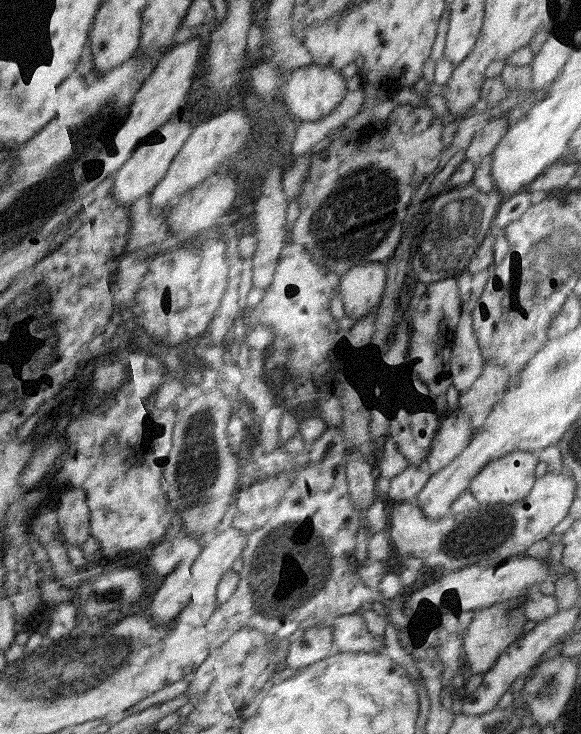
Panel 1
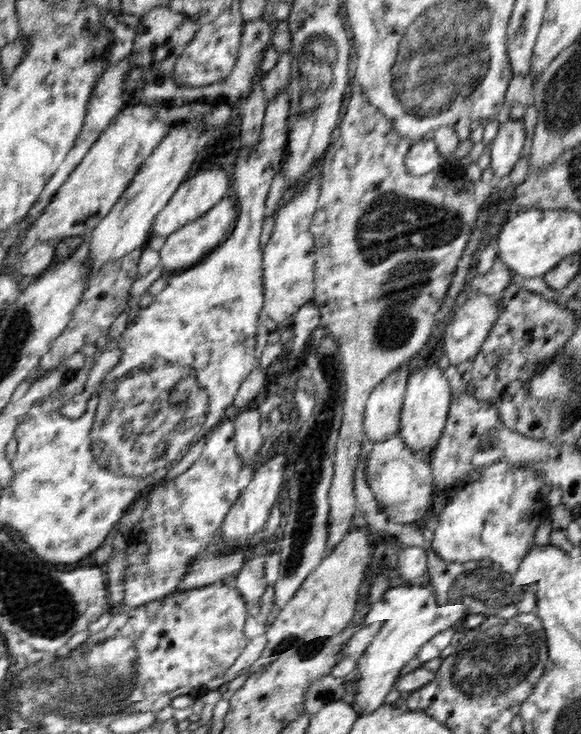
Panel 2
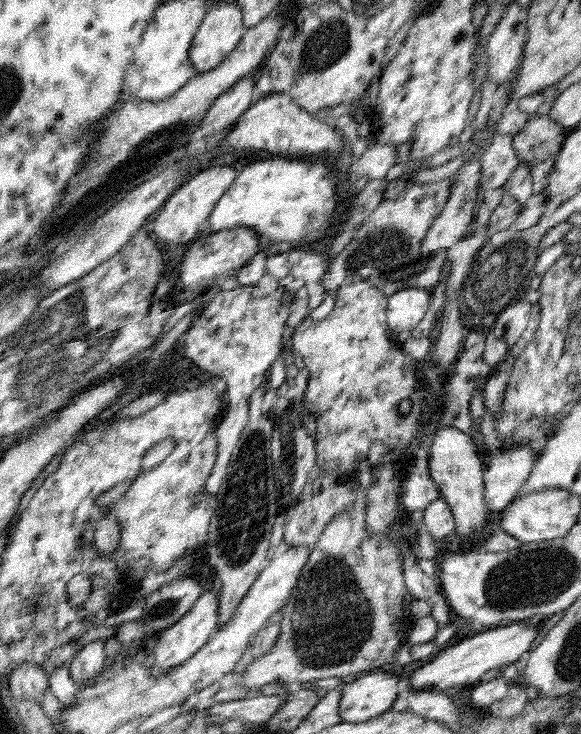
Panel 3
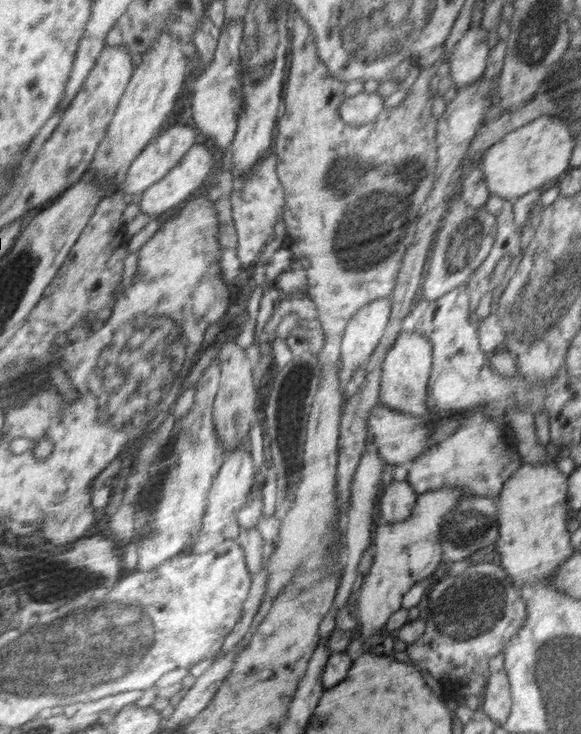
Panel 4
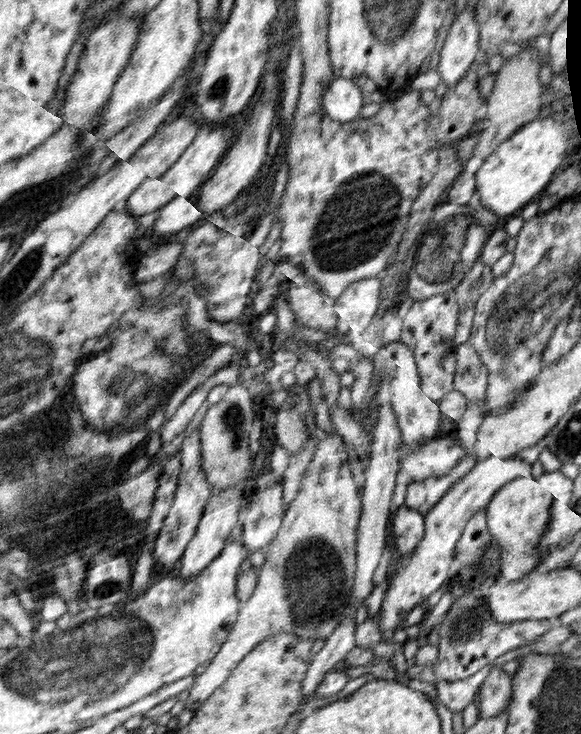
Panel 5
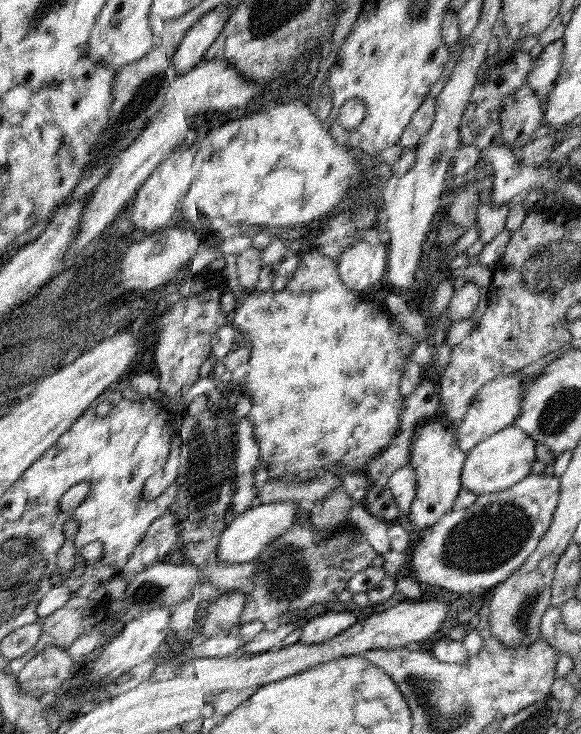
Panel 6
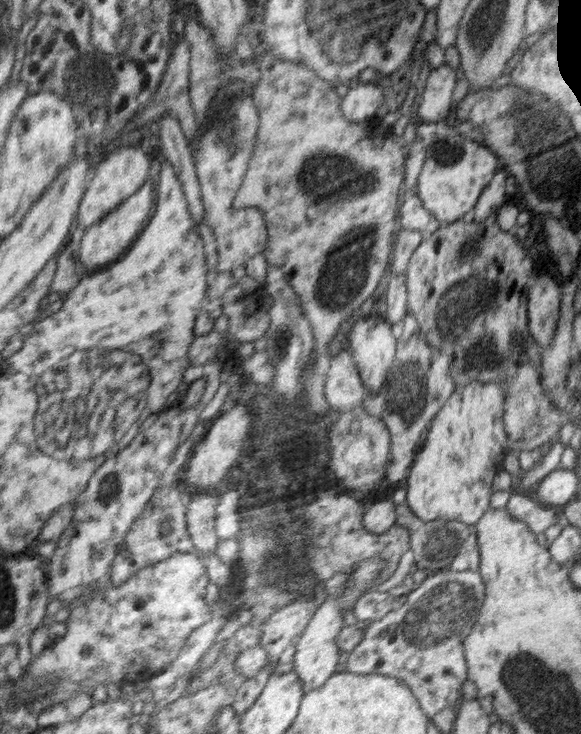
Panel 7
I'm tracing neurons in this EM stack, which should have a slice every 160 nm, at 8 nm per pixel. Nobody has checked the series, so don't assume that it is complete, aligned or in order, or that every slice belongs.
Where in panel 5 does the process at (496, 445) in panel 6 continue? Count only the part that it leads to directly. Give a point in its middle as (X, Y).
(518, 517)

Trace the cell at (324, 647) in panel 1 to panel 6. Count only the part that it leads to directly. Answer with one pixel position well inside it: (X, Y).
(329, 625)

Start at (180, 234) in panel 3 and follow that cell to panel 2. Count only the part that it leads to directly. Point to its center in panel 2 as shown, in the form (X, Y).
(194, 200)

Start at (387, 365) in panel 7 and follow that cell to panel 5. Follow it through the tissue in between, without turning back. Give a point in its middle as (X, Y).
(415, 395)

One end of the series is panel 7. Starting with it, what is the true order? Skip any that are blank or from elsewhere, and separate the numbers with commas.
7, 2, 4, 5, 1, 3, 6

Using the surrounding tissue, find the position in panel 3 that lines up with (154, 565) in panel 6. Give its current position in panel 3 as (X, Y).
(191, 583)

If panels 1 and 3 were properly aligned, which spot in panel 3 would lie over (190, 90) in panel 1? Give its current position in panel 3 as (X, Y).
(229, 138)

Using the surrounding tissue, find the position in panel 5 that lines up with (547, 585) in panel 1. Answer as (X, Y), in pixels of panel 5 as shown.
(553, 608)

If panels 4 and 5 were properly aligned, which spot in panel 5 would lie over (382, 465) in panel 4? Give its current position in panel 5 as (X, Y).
(393, 480)

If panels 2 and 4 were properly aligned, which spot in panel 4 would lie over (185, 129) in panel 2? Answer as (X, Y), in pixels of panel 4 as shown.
(150, 86)

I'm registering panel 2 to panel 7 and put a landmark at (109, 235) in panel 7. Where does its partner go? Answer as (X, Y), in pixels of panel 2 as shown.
(184, 242)

